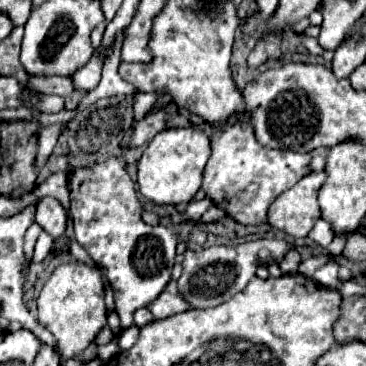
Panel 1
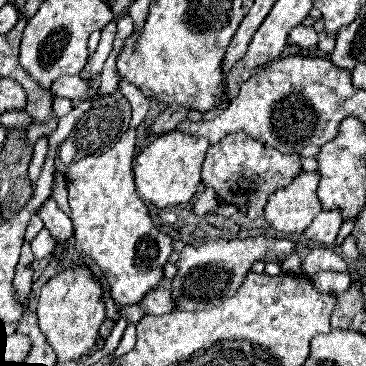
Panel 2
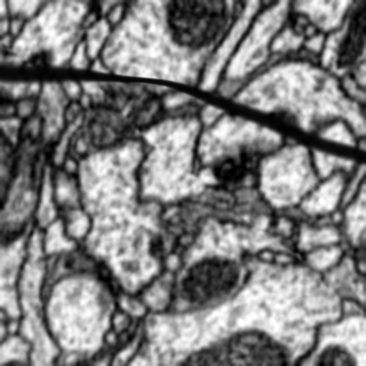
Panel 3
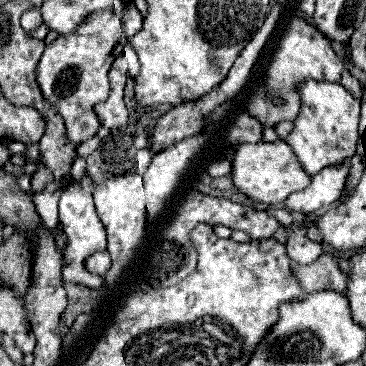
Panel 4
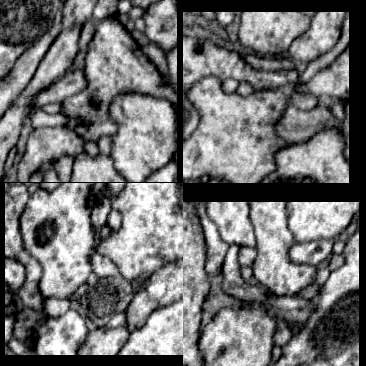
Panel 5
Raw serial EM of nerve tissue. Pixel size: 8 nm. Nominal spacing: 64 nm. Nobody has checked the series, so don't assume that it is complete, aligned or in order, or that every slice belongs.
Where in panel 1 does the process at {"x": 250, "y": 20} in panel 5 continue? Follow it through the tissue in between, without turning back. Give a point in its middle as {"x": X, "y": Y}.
{"x": 295, "y": 213}

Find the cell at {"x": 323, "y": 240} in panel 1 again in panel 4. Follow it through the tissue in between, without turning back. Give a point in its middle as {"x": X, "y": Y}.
{"x": 328, "y": 187}

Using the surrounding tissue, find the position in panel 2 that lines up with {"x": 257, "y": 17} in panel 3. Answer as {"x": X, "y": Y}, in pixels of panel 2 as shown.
{"x": 269, "y": 9}

